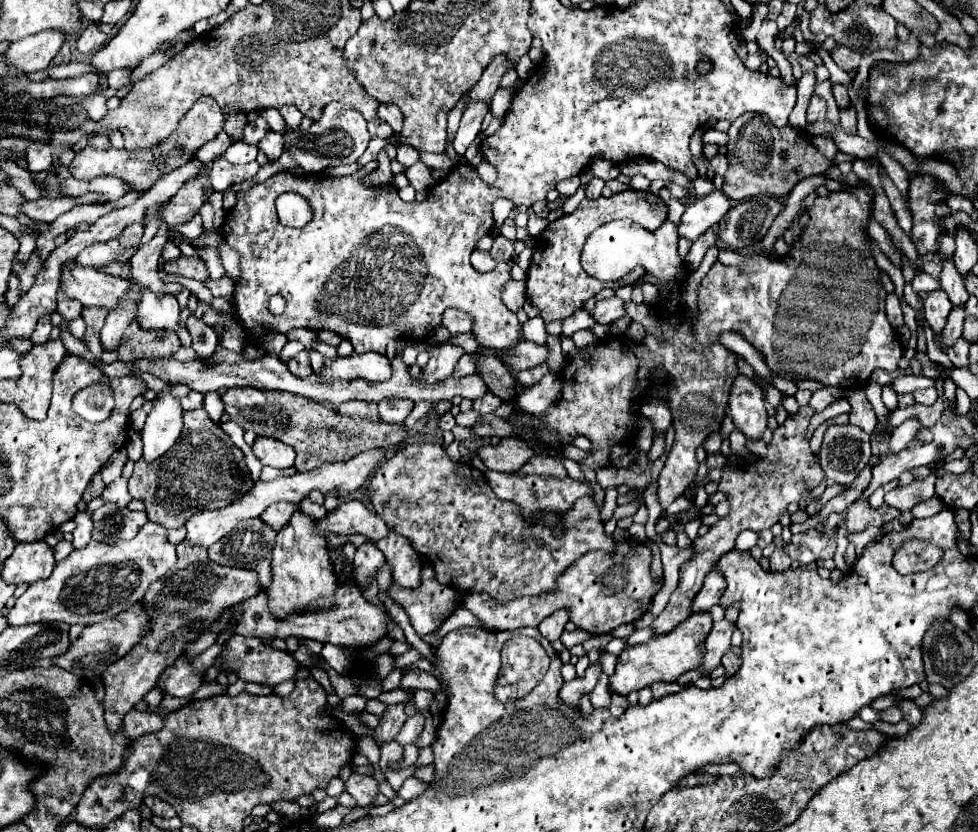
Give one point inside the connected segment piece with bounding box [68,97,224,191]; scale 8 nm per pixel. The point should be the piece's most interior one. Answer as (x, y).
(203, 122)

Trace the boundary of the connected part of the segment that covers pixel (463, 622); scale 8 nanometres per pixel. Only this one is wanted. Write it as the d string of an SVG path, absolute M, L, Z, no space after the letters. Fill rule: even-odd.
M463 606L458 607L454 613L446 619L446 621L438 629L438 635L440 637L446 636L449 632L464 626L480 627L484 625L476 619L476 617L470 613Z

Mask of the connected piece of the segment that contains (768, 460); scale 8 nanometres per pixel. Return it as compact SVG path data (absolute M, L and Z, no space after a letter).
M800 407L796 415L788 415L788 419L774 429L774 437L768 443L766 457L740 457L732 455L724 467L722 467L722 479L718 489L726 493L726 499L730 503L730 513L722 517L718 523L714 523L704 537L694 539L694 557L680 567L680 583L676 591L670 595L670 601L666 609L654 619L650 625L654 635L664 635L678 627L688 615L690 615L690 603L694 595L700 591L704 575L714 567L714 563L734 549L734 541L740 531L754 531L760 533L762 529L770 529L774 523L780 521L782 513L786 513L786 507L790 503L798 503L806 493L810 493L814 487L818 487L826 477L820 469L818 455L812 453L810 441L806 437L810 417L816 415L814 409Z

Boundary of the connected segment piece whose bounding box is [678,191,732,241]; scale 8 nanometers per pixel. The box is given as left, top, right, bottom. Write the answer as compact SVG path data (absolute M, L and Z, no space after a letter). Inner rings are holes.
M722 191L708 193L704 199L698 199L686 207L678 225L678 235L688 241L696 241L706 229L716 227L730 207L730 199Z

